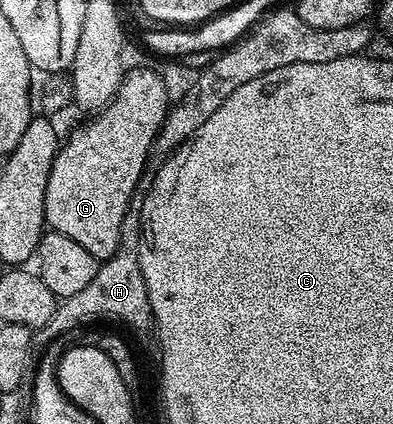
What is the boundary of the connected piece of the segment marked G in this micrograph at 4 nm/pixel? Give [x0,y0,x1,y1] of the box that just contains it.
[45,67,169,263]

